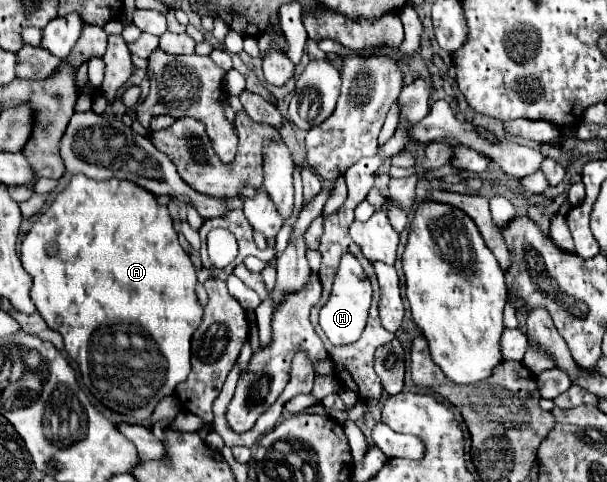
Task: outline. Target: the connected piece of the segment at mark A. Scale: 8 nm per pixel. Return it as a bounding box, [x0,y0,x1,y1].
[21,175,203,423]

